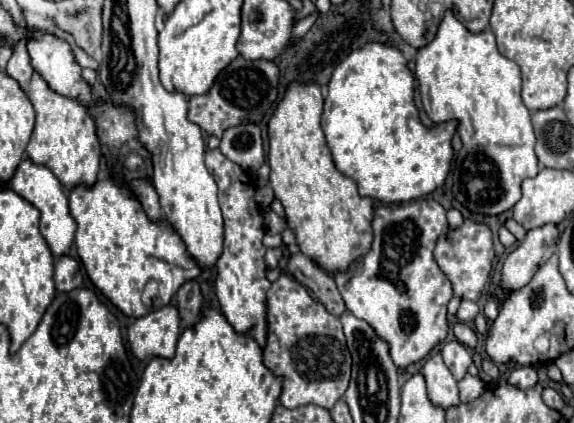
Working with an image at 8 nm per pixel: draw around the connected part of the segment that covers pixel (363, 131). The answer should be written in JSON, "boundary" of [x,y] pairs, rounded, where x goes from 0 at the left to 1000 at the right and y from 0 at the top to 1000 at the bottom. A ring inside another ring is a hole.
{"boundary":[[[638,102],[596,139],[582,163],[564,239],[561,305],[589,404],[620,428],[631,466],[648,466],[666,480],[700,480],[732,470],[774,437],[791,366],[787,324],[794,319],[798,286],[742,300],[721,248],[721,177],[711,163],[704,125],[672,102]]]}

